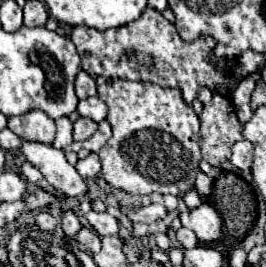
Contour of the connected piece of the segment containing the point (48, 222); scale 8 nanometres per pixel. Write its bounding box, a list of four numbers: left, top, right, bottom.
[35,212,57,232]

